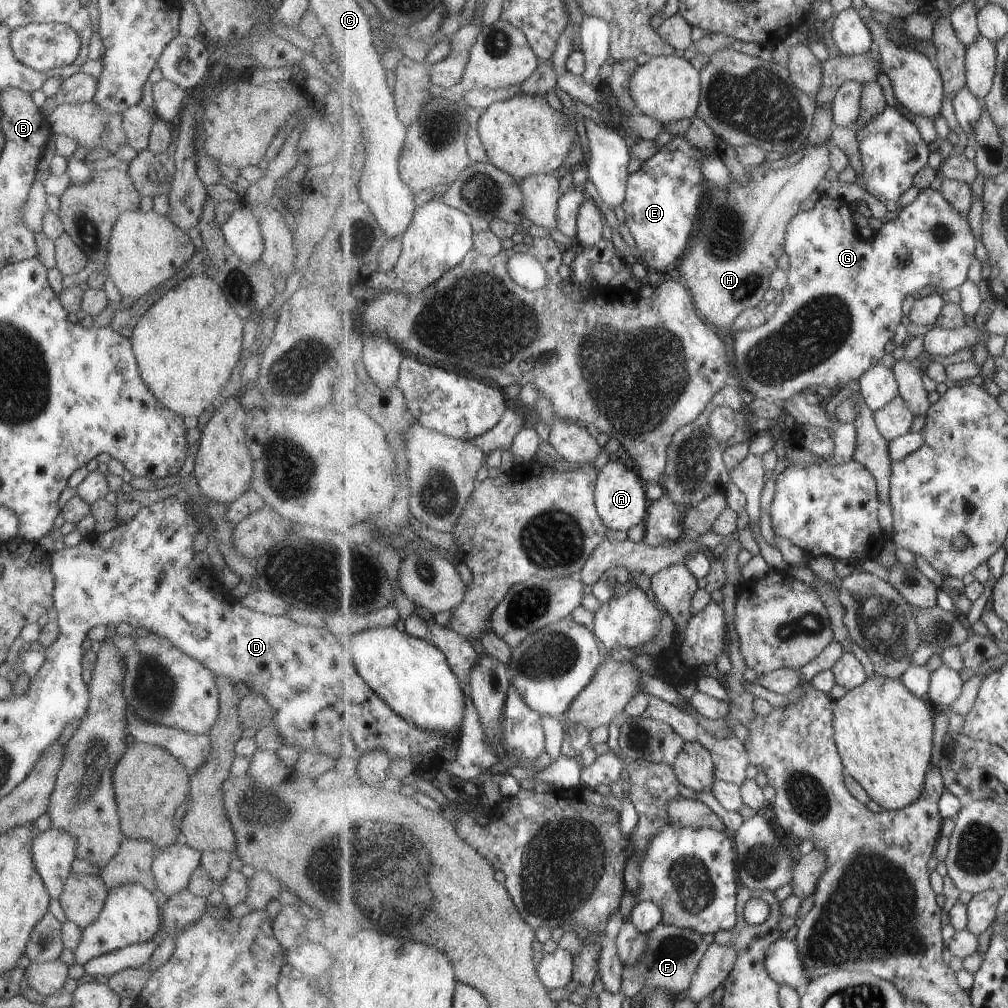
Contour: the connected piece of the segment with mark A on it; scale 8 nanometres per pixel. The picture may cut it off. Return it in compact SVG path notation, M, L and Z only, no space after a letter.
M611 458L609 464L598 475L596 486L596 506L608 528L613 530L631 530L647 519L647 492L643 480L631 472L631 469Z

